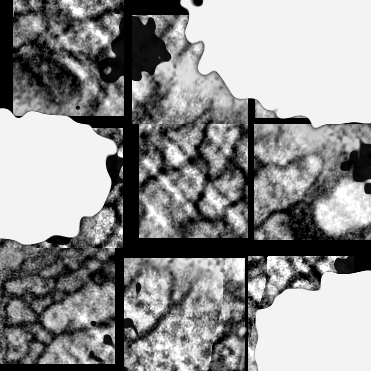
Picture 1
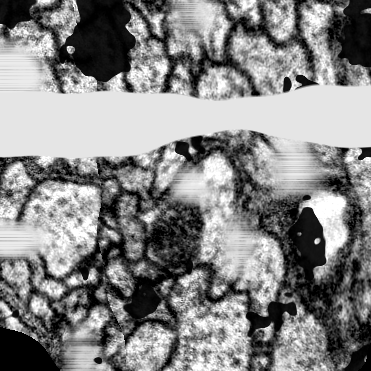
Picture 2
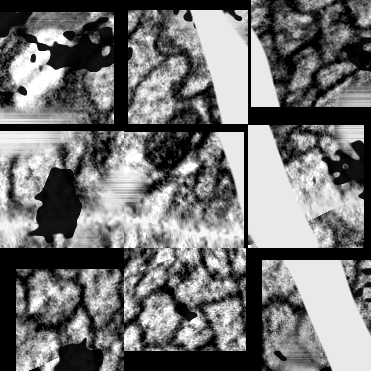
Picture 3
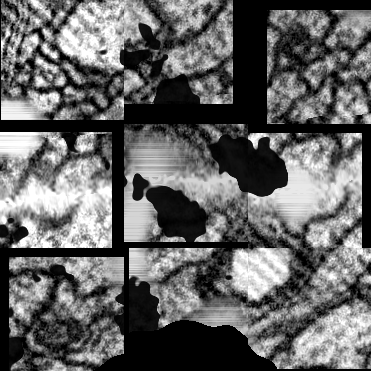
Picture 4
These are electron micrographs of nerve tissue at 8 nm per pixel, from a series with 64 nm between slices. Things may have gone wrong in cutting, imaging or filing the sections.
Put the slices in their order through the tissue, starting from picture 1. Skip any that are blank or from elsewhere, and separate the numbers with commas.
1, 4, 2, 3

